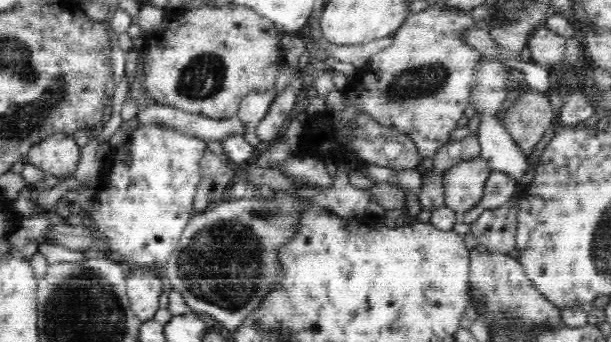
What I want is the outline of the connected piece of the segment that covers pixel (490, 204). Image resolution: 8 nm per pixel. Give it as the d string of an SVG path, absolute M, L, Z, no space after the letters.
M492 170L488 181L485 182L484 193L482 193L480 203L463 214L463 222L472 225L482 211L498 209L500 205L504 205L506 201L509 201L512 193L518 189L517 185L517 180L511 178L507 173Z

